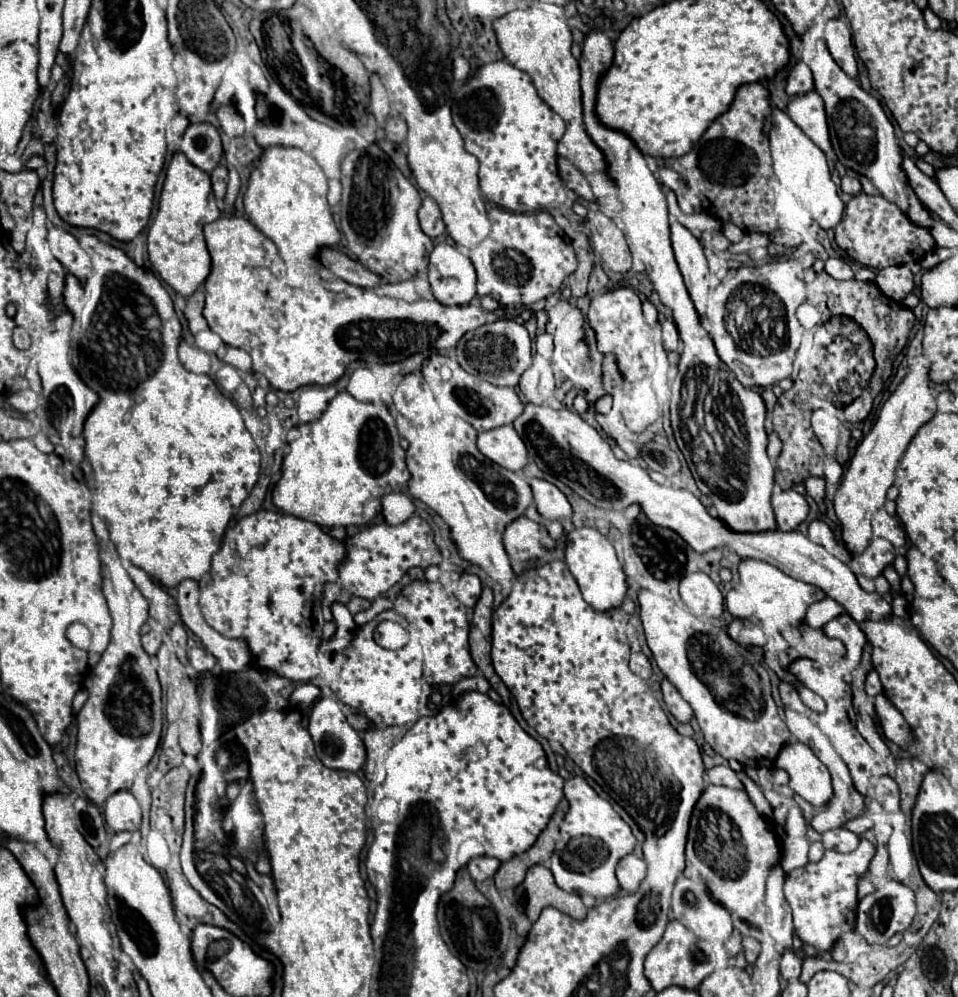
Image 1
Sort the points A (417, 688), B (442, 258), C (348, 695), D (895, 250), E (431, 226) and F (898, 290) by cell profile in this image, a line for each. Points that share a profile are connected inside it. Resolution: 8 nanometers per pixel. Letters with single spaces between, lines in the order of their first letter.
A C
B
D
E
F

